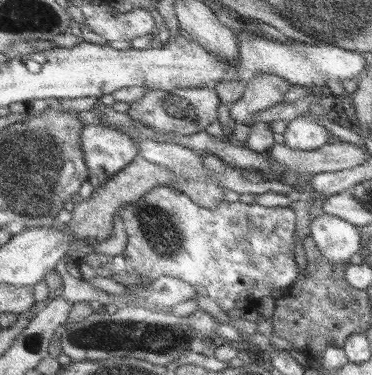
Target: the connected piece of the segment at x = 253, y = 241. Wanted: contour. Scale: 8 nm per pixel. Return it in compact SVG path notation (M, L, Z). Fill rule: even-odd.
M154 186L141 198L127 204L117 213L127 233L128 244L124 252L114 256L91 252L81 257L79 270L84 280L104 277L127 287L160 276L175 277L195 287L197 297L211 297L227 312L245 308L262 297L271 297L272 289L285 291L301 274L294 254L295 214L289 207L272 208L256 203L223 201L216 208L204 208L185 193L168 186Z

